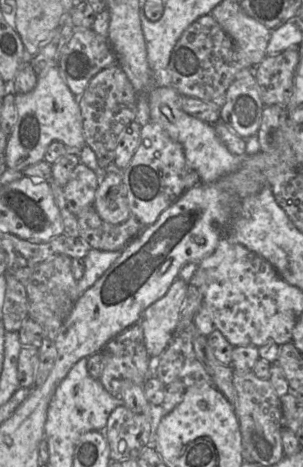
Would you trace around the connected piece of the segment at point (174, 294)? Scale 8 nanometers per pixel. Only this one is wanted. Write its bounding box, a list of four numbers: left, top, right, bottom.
[139,278,187,360]

